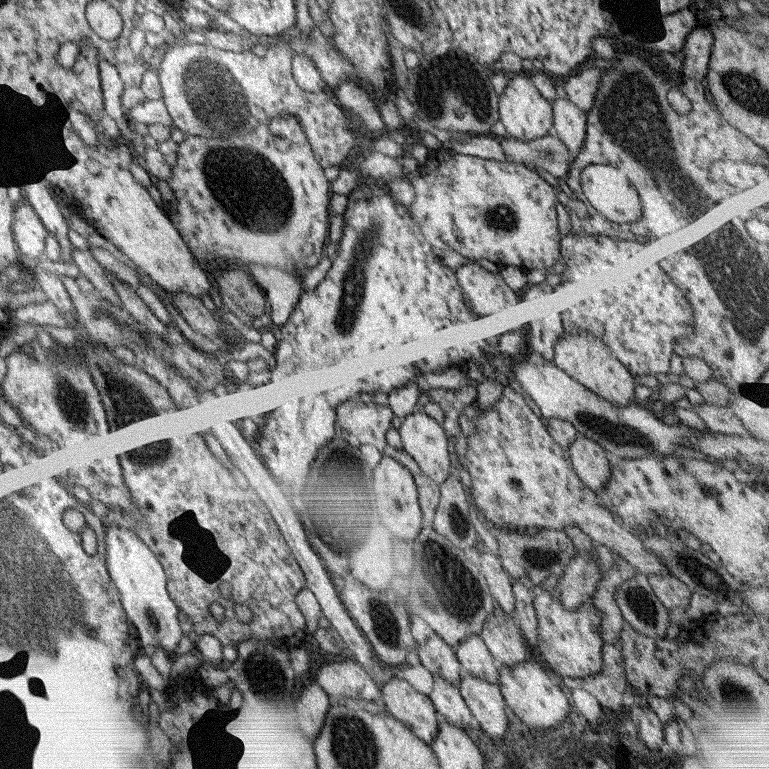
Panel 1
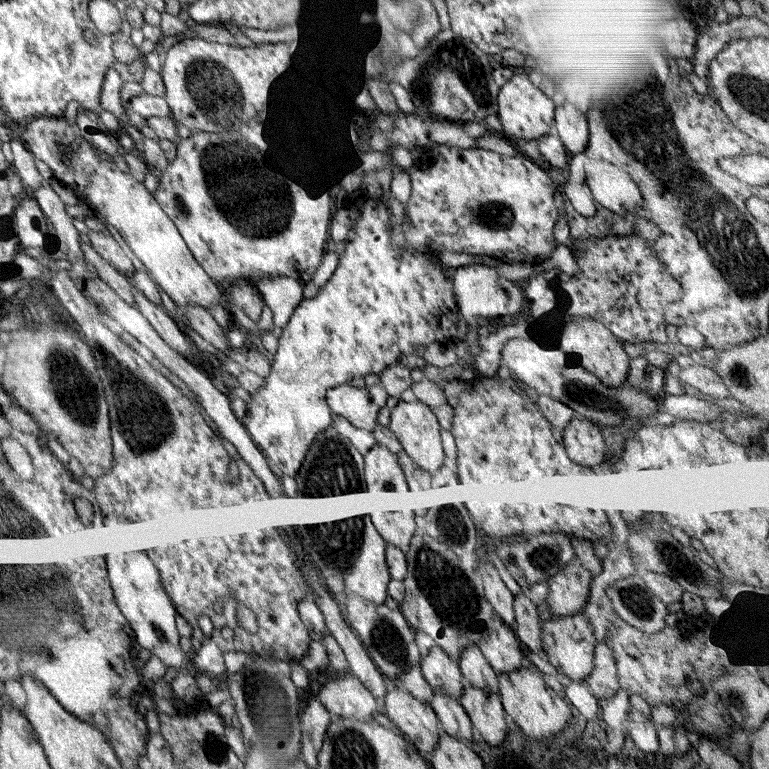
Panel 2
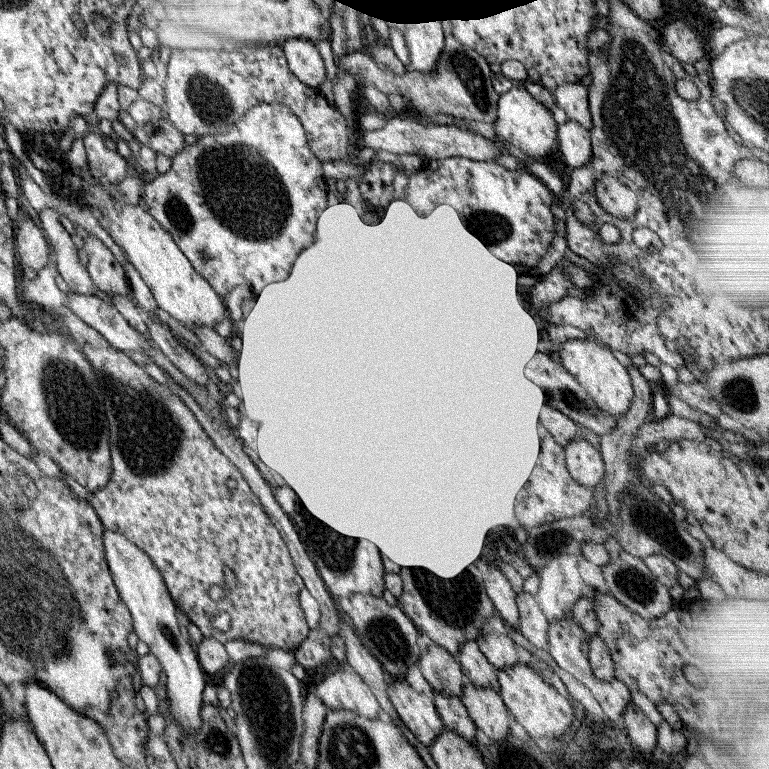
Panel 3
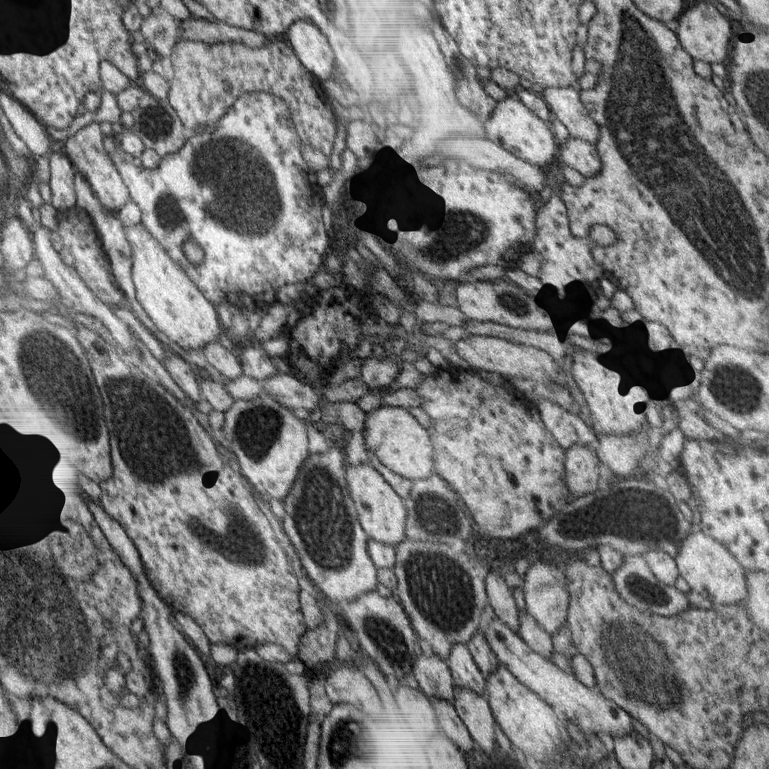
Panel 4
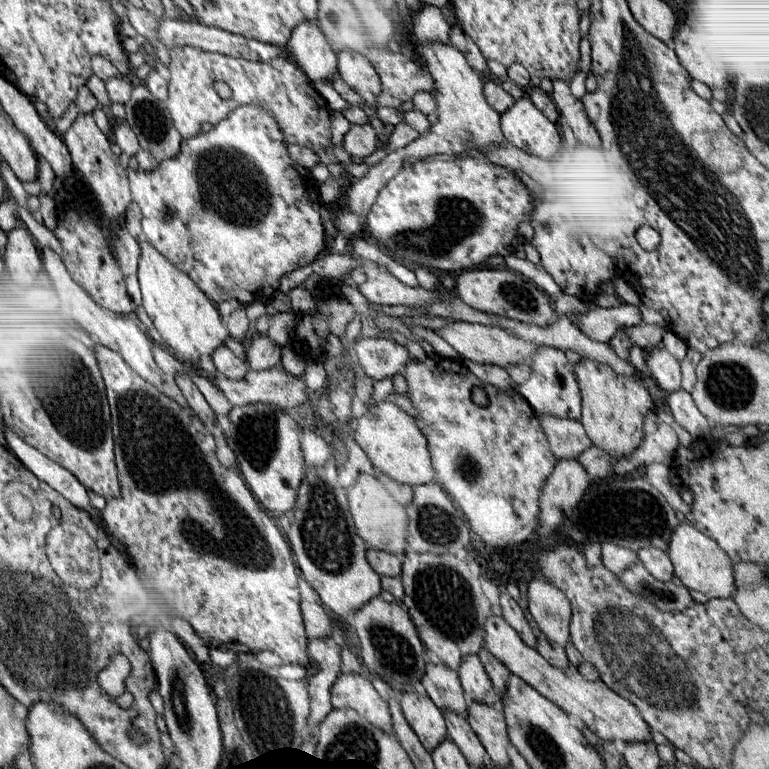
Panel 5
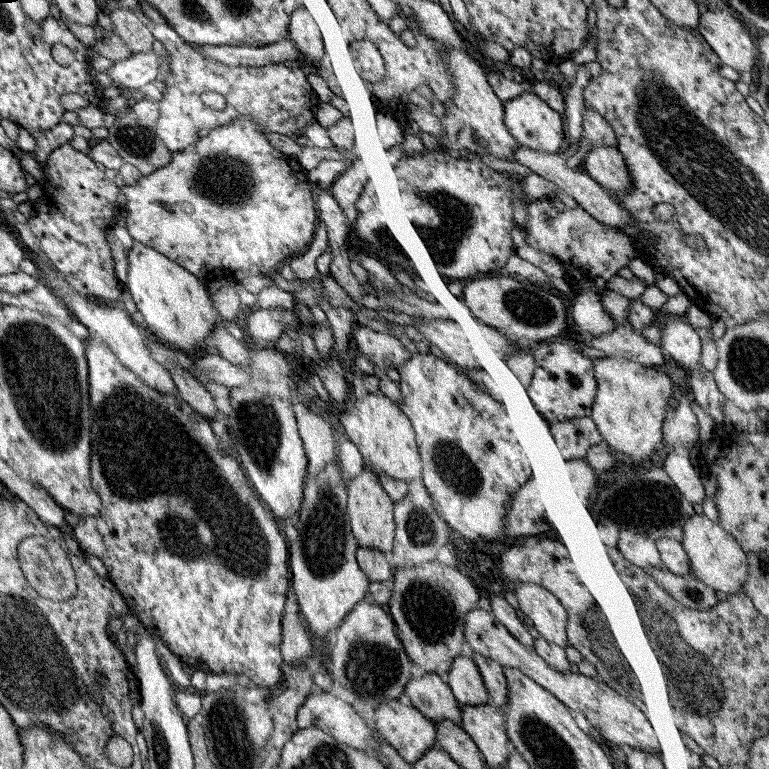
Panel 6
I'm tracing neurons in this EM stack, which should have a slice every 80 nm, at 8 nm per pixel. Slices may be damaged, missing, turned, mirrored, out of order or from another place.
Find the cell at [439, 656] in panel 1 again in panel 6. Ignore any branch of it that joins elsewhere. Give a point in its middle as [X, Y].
[430, 694]

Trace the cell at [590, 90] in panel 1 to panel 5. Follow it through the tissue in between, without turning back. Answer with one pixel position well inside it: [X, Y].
[572, 110]

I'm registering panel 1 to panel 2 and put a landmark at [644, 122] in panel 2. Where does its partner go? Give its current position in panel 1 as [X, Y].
[642, 122]

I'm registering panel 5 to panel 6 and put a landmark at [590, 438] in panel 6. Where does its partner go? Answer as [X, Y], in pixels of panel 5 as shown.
[579, 446]

